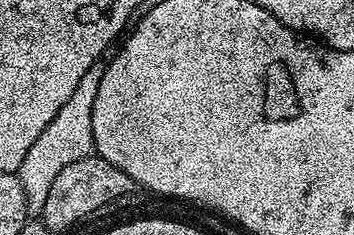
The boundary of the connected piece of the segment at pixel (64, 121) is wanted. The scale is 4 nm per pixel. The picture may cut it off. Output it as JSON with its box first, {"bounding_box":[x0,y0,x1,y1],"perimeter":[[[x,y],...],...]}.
{"bounding_box":[17,67,103,214],"perimeter":[[[99,67],[85,71],[81,83],[77,83],[77,91],[73,91],[73,95],[69,95],[69,103],[65,103],[65,107],[61,107],[61,111],[57,111],[53,123],[49,123],[49,127],[45,127],[45,131],[41,131],[41,135],[37,135],[37,143],[33,143],[33,147],[29,147],[29,155],[25,155],[25,159],[17,171],[21,179],[21,187],[25,187],[28,214],[42,214],[45,199],[62,169],[69,167],[69,163],[77,163],[95,153],[93,99],[97,99],[97,87],[101,83],[102,74],[103,70]]]}

